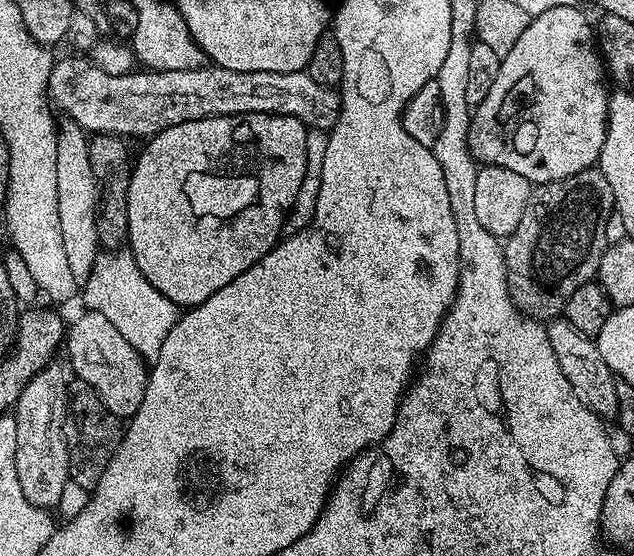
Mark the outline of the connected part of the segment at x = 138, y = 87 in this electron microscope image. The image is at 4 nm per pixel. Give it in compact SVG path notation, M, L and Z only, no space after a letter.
M68 53L65 59L57 58L52 65L50 81L48 82L48 97L51 106L61 116L76 122L87 133L97 135L157 135L162 129L170 129L170 125L182 125L182 121L198 121L206 117L219 115L245 115L246 113L270 113L285 115L302 121L305 127L315 129L320 133L331 131L332 126L340 116L339 90L318 85L307 70L294 73L266 73L265 71L239 71L238 69L222 69L215 65L205 65L194 69L181 71L153 71L151 69L136 69L131 75L115 75L102 73L91 58L81 57L76 53Z

